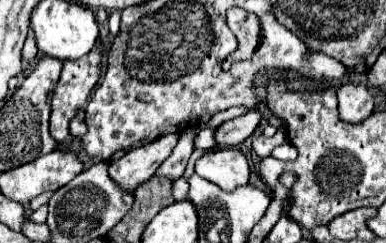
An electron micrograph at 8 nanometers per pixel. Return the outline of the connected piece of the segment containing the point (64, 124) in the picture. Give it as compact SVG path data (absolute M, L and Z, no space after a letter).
M99 37L95 47L91 49L91 53L75 59L75 61L65 61L63 69L61 69L61 79L53 91L51 97L51 137L55 137L61 145L69 145L71 143L71 133L69 133L69 121L77 115L77 111L85 105L91 89L97 85L99 77L101 77L101 63L103 63L103 39Z

